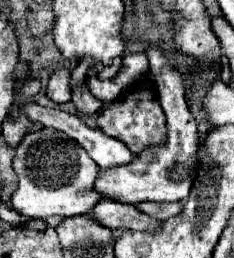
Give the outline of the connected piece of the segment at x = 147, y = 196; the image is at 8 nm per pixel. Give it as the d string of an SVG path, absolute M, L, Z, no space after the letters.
M148 47L146 55L150 61L150 79L158 89L158 97L168 119L168 141L162 147L144 151L124 167L100 171L100 177L96 181L96 191L102 193L104 197L118 199L122 203L132 203L132 205L142 201L184 201L196 179L198 147L200 147L198 125L192 113L188 111L182 75L176 69L176 65L172 65L172 61L166 57L162 47Z

